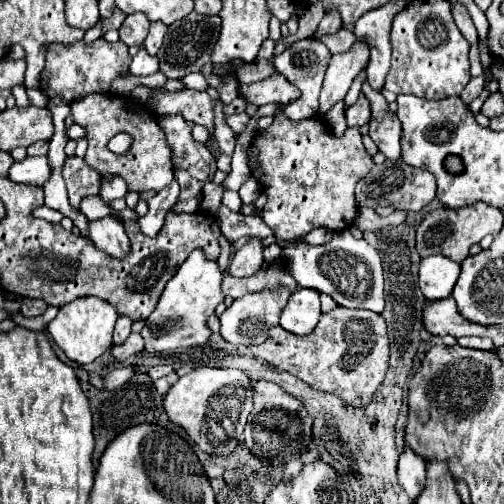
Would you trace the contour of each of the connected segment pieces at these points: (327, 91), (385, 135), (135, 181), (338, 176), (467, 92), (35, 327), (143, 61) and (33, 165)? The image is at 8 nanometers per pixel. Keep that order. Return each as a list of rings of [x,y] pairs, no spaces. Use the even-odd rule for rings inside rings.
[[[355,42],[349,52],[335,54],[331,58],[321,90],[321,106],[319,106],[321,114],[329,112],[339,100],[343,100],[351,82],[365,68],[367,60],[369,60],[369,48],[365,48],[365,44],[361,42]]]
[[[363,82],[361,92],[371,104],[371,120],[369,120],[369,136],[377,144],[379,152],[389,160],[399,160],[399,140],[401,140],[401,122],[393,112],[389,112],[387,100],[383,94],[375,92],[369,82]]]
[[[89,94],[81,100],[75,100],[71,104],[71,114],[77,124],[81,124],[87,130],[87,154],[85,162],[95,168],[101,176],[121,176],[129,190],[145,192],[145,190],[163,190],[173,180],[171,160],[169,160],[169,146],[165,144],[165,134],[161,128],[157,128],[155,116],[145,108],[145,104],[117,96],[117,94]],[[127,132],[133,138],[131,150],[123,156],[113,154],[107,148],[107,142],[113,138],[113,134]]]
[[[275,116],[273,124],[259,130],[247,150],[249,168],[259,168],[259,184],[267,194],[267,204],[263,206],[261,218],[275,232],[277,240],[297,240],[313,228],[329,228],[333,232],[347,230],[355,222],[357,202],[355,184],[369,174],[373,168],[371,156],[365,152],[359,128],[347,128],[341,138],[335,138],[329,126],[321,118],[309,118],[301,122],[289,122],[285,116]]]
[[[477,76],[477,78],[471,78],[469,84],[463,88],[463,92],[459,94],[459,98],[465,102],[465,104],[471,104],[479,94],[483,92],[483,76]]]
[[[48,306],[45,313],[35,318],[25,318],[20,312],[13,314],[10,319],[21,327],[33,331],[42,331],[46,328],[47,324],[55,318],[59,308],[55,306]]]
[[[141,48],[133,60],[131,60],[131,66],[129,66],[129,72],[135,74],[135,76],[149,76],[149,74],[155,74],[159,70],[159,62],[157,62],[157,56],[149,56],[145,52],[145,48]]]
[[[29,156],[21,162],[11,164],[7,178],[15,184],[37,184],[41,186],[41,180],[49,176],[49,164],[45,164],[45,156]]]

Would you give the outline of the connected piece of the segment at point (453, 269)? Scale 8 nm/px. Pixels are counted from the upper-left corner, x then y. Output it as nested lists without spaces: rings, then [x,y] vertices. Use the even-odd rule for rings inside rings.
[[[429,256],[419,266],[419,288],[427,300],[439,300],[451,296],[451,290],[459,276],[459,264],[445,260],[443,256]]]

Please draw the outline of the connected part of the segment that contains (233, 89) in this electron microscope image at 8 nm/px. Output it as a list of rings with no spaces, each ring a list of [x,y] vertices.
[[[205,64],[203,66],[203,76],[209,82],[209,86],[215,86],[219,90],[219,96],[223,100],[223,104],[229,104],[233,98],[237,98],[239,92],[239,84],[235,80],[235,76],[219,76],[213,72],[213,64]]]

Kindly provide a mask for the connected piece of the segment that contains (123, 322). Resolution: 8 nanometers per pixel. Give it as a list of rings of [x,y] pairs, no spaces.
[[[121,316],[115,324],[115,332],[113,332],[113,344],[123,344],[127,340],[127,336],[131,334],[131,320],[127,316]]]

